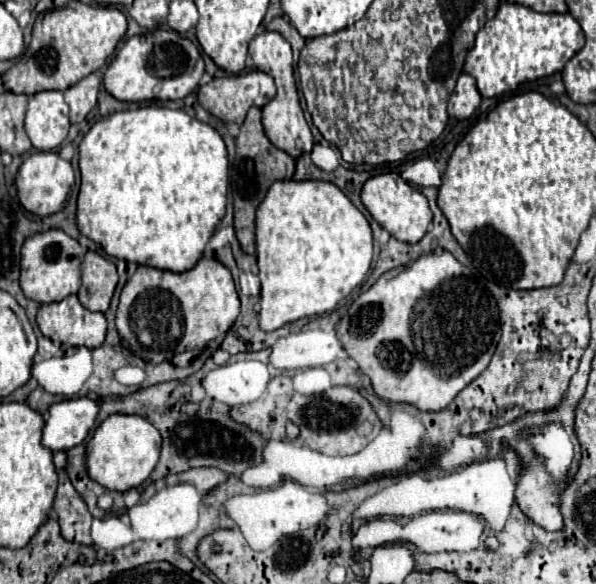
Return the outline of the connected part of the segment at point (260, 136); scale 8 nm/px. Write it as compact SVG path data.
M259 108L249 110L245 122L241 124L241 132L235 138L235 144L237 144L237 154L235 154L231 172L229 172L233 210L235 210L235 218L233 218L235 220L235 234L237 234L237 240L243 248L243 252L255 254L255 210L263 202L269 186L275 180L289 180L293 176L295 160L287 152L275 148L269 142L269 138L263 132L263 126L261 126L261 110Z

